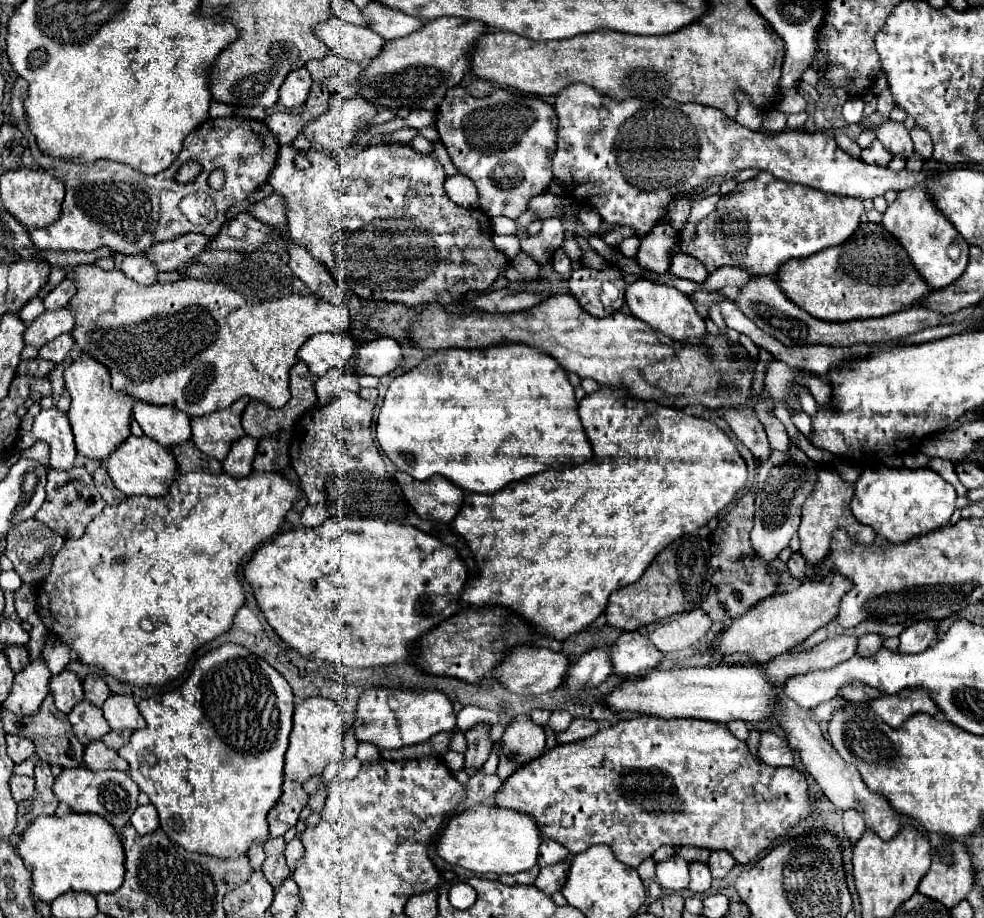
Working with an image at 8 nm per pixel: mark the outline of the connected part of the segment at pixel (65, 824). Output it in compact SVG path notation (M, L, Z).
M70 812L66 816L40 816L36 818L14 844L16 854L22 858L24 866L32 872L32 896L42 902L52 902L64 892L80 890L90 894L112 892L122 886L124 880L124 850L120 846L120 836L114 826L108 826L104 818L96 818L96 814L76 814Z

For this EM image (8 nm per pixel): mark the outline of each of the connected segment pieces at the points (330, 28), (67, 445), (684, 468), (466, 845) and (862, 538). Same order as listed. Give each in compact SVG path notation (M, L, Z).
M330 16L328 20L318 22L312 28L312 32L326 44L326 48L332 54L340 54L358 64L364 64L376 58L380 54L380 48L386 42L370 28L348 24L338 16Z
M56 406L42 410L36 416L31 432L20 432L17 447L21 449L21 445L37 441L45 441L50 447L48 468L70 470L74 466L74 460L76 460L74 434L66 414Z
M600 388L598 392L586 396L578 404L578 414L580 414L582 426L588 434L592 448L594 448L592 460L588 460L580 466L568 466L564 470L548 470L548 472L536 474L532 478L512 482L504 490L494 492L494 494L468 494L462 502L458 516L452 520L452 530L468 542L470 552L476 560L476 568L478 568L478 574L474 576L474 580L466 582L466 586L460 594L460 604L484 606L484 608L486 606L502 606L502 608L518 614L520 618L524 618L538 634L552 636L560 642L570 638L576 632L584 630L590 622L594 622L604 612L604 608L608 604L608 596L622 586L634 584L644 574L648 564L656 558L656 554L662 552L672 540L680 538L682 534L690 534L696 528L706 526L710 518L718 516L718 512L732 502L732 498L742 490L742 486L746 482L746 464L744 464L742 456L738 454L736 446L732 444L732 440L722 430L708 426L700 418L684 416L684 420L682 418L670 418L670 420L662 422L656 416L656 404L626 398L626 394L622 394L620 390L612 390L612 388Z
M476 804L452 816L446 828L436 838L436 852L448 864L460 866L476 874L516 874L524 872L538 862L538 846L542 838L532 816L512 810Z
M832 468L818 470L816 488L802 506L802 522L798 528L798 536L800 536L800 544L802 544L800 554L804 556L806 564L816 566L830 554L832 532L838 528L846 530L850 534L850 538L858 544L872 544L874 542L876 532L870 526L864 526L864 524L856 522L856 518L852 518L852 512L850 512L852 490L854 490L854 484L844 484L842 478L836 474L836 470L832 470Z

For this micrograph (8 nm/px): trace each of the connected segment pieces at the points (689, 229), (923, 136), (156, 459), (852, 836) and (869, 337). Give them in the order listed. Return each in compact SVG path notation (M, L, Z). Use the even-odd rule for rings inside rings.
M716 192L716 194L706 196L706 198L702 198L702 200L698 200L698 202L692 204L692 214L690 214L688 222L686 222L686 230L680 232L680 240L684 240L684 242L690 242L690 240L692 240L692 234L694 234L694 230L696 230L696 222L698 222L700 218L708 216L708 214L716 208L716 202L720 200L720 196L722 196L722 194Z
M914 126L910 130L910 136L912 136L912 142L914 142L914 150L924 158L924 160L930 160L932 158L932 140L930 140L930 134L920 128L920 126Z
M130 436L128 440L124 440L116 452L106 460L106 468L108 474L114 482L114 486L124 492L126 496L164 496L168 492L170 482L174 482L174 478L178 476L178 468L176 468L176 460L172 456L172 452L168 448L162 448L158 442L150 440L148 436Z
M846 810L842 814L842 824L844 824L844 836L854 846L860 840L860 836L864 834L864 830L866 830L864 818L860 818L860 814L856 814L856 810Z
M752 276L748 284L744 284L740 288L740 294L736 300L736 306L766 334L778 338L780 342L784 342L786 346L802 346L802 344L826 344L826 346L854 346L854 344L894 344L900 338L906 338L910 334L916 334L924 328L930 326L940 326L944 322L942 314L934 314L932 310L924 308L924 306L912 306L910 310L900 310L896 314L888 314L884 318L864 318L864 320L848 320L848 322L826 322L826 320L818 320L814 316L810 316L808 312L804 312L802 308L798 308L796 304L792 304L784 292L780 290L780 286L776 284L776 280L772 276Z

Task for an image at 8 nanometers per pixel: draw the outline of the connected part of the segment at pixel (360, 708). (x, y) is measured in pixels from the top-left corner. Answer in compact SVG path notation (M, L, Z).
M370 688L358 700L352 726L358 742L374 744L380 750L396 750L402 746L422 744L434 734L450 732L456 726L456 716L450 700L438 690L416 694L410 690Z

